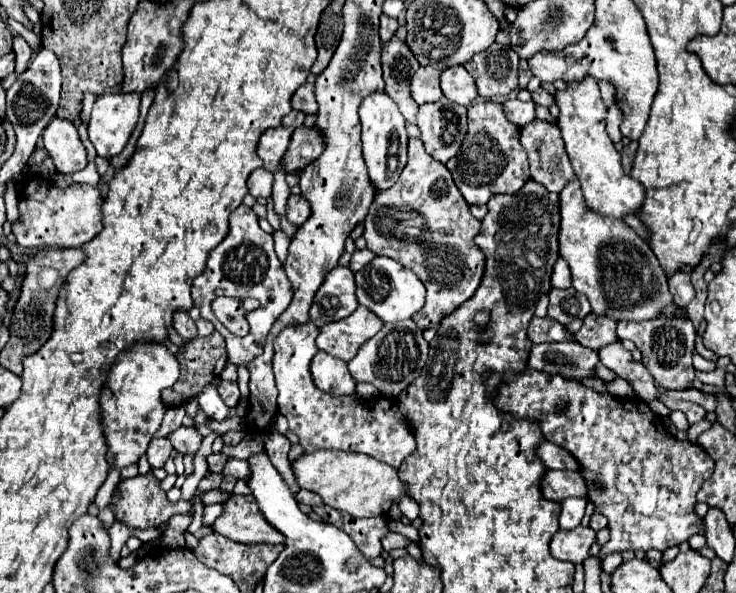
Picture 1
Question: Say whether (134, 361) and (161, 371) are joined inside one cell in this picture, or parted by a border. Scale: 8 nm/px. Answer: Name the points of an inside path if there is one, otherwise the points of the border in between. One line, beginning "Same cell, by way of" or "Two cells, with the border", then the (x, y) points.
Same cell, by way of (149, 364)

